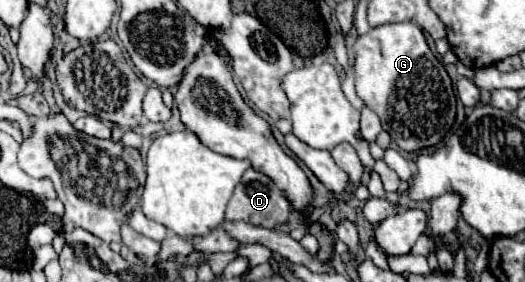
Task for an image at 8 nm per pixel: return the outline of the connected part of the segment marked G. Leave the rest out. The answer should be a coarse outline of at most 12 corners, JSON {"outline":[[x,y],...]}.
{"outline":[[413,21],[357,37],[355,87],[405,151],[455,121],[451,79]]}

